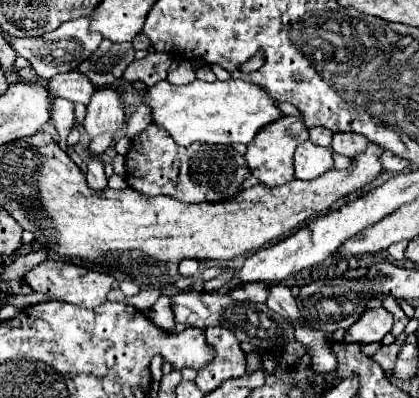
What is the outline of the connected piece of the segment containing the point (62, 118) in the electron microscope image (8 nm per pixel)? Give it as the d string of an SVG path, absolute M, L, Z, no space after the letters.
M56 97L52 103L52 121L56 125L56 131L60 135L60 147L66 149L66 137L70 133L70 127L74 123L74 103Z

